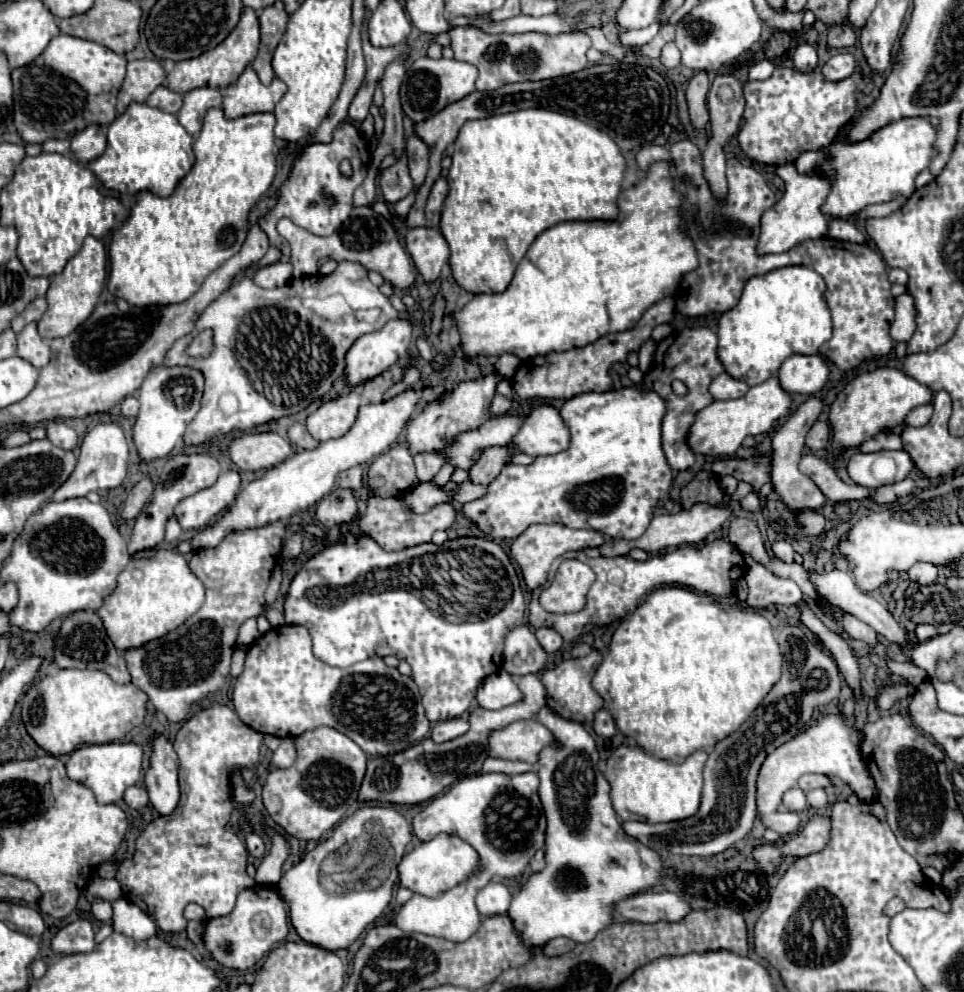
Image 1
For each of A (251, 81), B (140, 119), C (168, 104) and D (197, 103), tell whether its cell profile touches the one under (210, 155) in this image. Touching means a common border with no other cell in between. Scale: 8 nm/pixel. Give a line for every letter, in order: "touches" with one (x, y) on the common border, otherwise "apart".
A: touches (244, 115)
B: touches (177, 184)
C: apart
D: touches (204, 117)

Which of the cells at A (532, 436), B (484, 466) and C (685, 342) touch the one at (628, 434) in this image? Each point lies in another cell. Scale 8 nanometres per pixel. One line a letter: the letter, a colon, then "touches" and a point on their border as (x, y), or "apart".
A: touches (570, 436)
B: touches (500, 473)
C: touches (661, 425)

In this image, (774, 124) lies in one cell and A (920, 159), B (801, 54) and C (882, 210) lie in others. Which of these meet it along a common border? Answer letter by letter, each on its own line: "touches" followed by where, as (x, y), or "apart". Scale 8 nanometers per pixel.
A: touches (813, 150)
B: touches (804, 71)
C: apart

